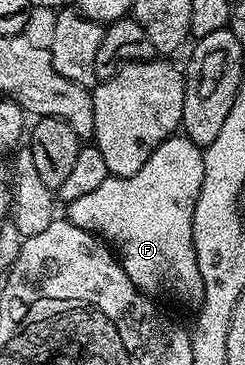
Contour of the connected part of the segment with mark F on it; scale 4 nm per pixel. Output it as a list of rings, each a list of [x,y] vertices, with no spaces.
[[[183,134],[171,136],[133,176],[109,176],[102,186],[97,186],[83,198],[67,201],[66,219],[87,232],[99,234],[114,249],[120,264],[126,270],[130,282],[139,292],[153,298],[173,296],[184,304],[199,305],[204,298],[202,274],[198,270],[198,258],[194,250],[194,210],[204,177],[202,149]]]

